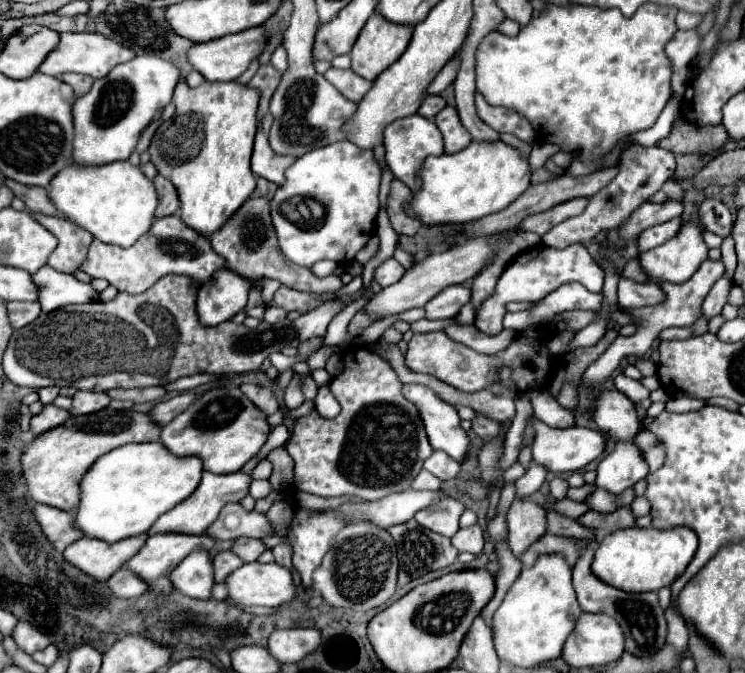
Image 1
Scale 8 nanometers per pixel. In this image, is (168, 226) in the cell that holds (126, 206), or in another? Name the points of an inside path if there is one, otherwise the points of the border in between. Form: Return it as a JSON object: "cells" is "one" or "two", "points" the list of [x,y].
{"cells":"two","points":[[95,238],[104,243],[128,248],[150,232],[155,218]]}

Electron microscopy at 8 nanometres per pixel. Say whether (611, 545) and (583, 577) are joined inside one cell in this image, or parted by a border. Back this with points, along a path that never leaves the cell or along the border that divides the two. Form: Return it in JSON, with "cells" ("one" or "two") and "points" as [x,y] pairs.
{"cells":"two","points":[[597,543],[591,568],[600,579],[604,580],[604,583],[609,583],[628,593],[657,592]]}

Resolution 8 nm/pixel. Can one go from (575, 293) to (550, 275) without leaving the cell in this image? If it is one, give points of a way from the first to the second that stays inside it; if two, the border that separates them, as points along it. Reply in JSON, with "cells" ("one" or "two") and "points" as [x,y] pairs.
{"cells":"two","points":[[532,305],[546,297],[548,293],[569,282],[581,283],[588,291],[595,294],[602,292]]}

